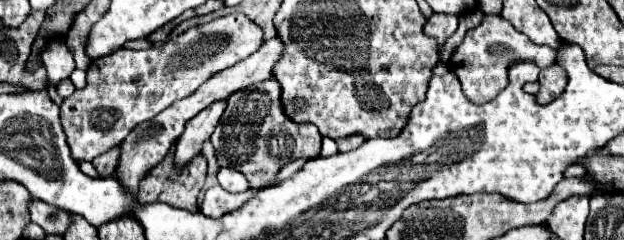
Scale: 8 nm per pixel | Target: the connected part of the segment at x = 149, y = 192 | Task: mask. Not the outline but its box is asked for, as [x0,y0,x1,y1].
[137,151,207,211]

